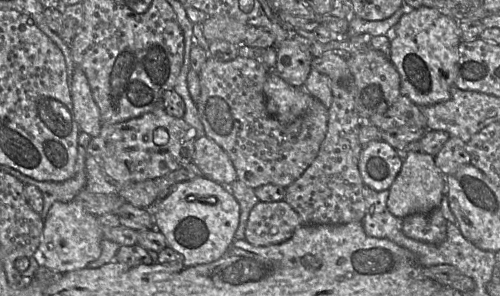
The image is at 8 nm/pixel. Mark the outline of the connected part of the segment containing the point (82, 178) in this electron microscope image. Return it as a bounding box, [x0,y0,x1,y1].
[30,131,92,220]

